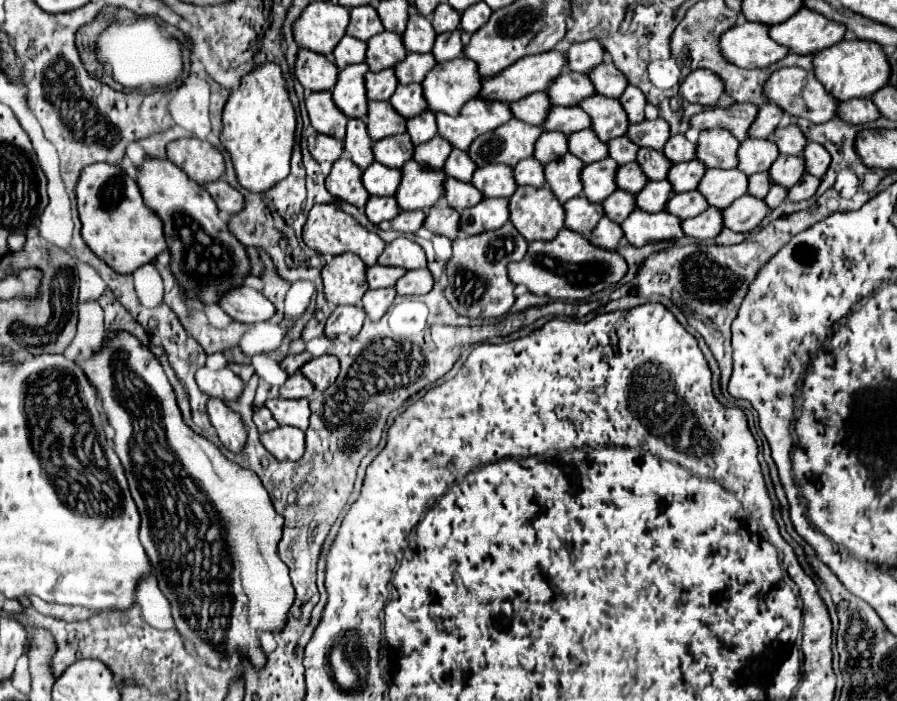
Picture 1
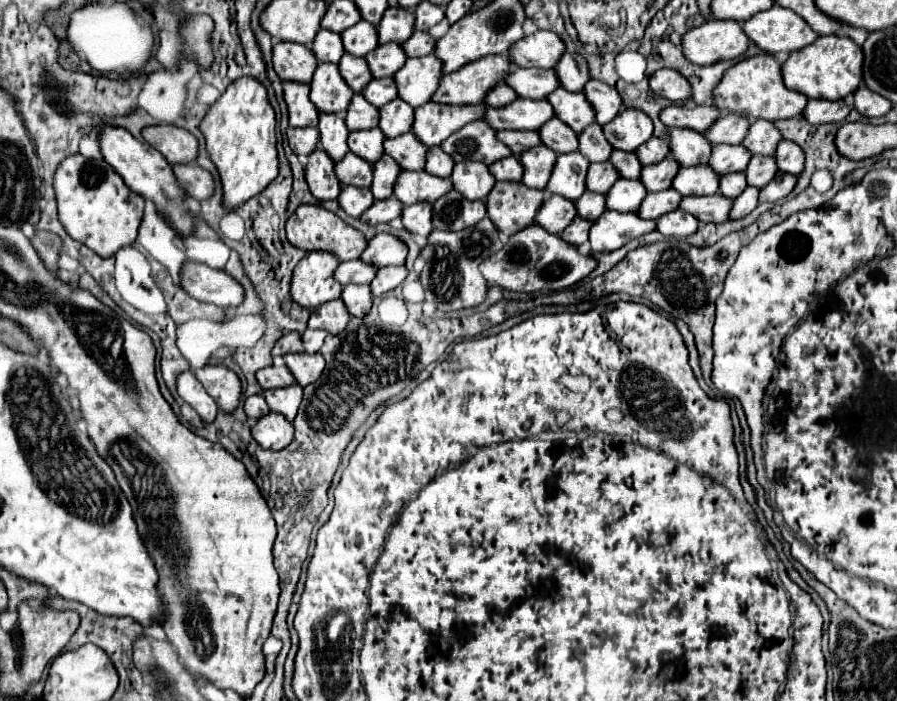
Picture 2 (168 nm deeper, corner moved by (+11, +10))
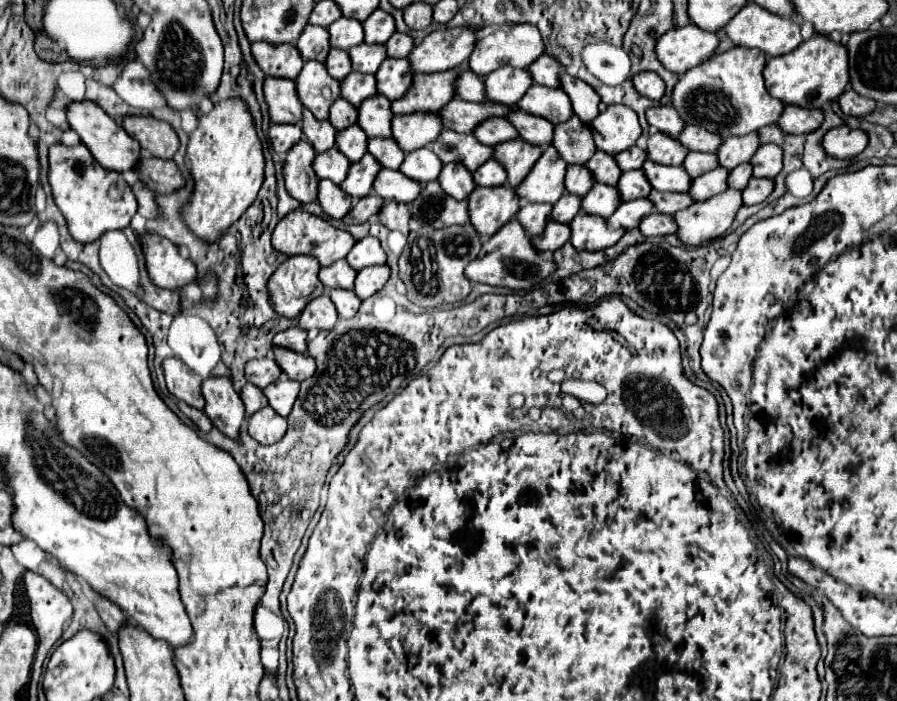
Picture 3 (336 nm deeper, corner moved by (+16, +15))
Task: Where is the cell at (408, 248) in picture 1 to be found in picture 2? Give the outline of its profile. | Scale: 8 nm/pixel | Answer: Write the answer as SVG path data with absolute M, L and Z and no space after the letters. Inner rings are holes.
M377 234L375 238L369 240L365 252L361 254L361 260L381 268L381 266L405 264L405 256L407 256L407 246L399 238L391 234Z

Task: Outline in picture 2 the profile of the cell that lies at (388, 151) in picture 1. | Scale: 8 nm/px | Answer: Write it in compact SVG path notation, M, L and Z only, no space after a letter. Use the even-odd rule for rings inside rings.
M359 130L349 134L349 148L353 154L367 162L377 162L377 158L383 156L383 142L385 136L381 136L381 130Z

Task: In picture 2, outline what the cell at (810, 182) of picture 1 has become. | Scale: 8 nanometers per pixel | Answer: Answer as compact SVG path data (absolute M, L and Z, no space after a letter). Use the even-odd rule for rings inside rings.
M781 172L775 174L775 178L759 190L759 202L775 202L785 198L793 190L795 182L797 178L791 174L781 174Z

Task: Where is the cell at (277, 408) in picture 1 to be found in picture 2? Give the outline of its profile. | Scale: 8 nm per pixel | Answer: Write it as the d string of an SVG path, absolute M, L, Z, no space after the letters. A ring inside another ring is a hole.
M291 384L287 388L275 388L275 390L265 392L265 400L267 400L271 412L283 414L289 422L293 422L293 418L297 414L301 398L303 398L303 388L299 384Z

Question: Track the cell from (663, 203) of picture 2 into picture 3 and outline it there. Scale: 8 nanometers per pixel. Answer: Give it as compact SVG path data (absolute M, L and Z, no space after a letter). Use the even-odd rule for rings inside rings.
M636 199L636 201L624 201L616 213L612 217L608 217L608 225L610 227L626 227L626 229L632 229L632 227L638 227L640 221L644 217L648 217L650 213L654 213L656 209L652 209L652 201L648 199Z

